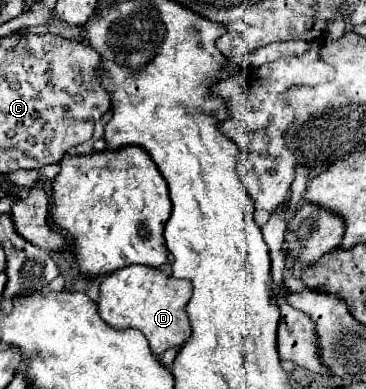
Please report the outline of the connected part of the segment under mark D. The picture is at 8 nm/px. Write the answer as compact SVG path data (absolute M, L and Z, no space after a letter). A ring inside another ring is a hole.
M127 265L113 273L107 273L99 281L99 315L111 327L135 327L143 331L155 355L165 353L171 347L183 345L189 337L189 321L185 305L191 295L191 281L175 279L157 267Z

